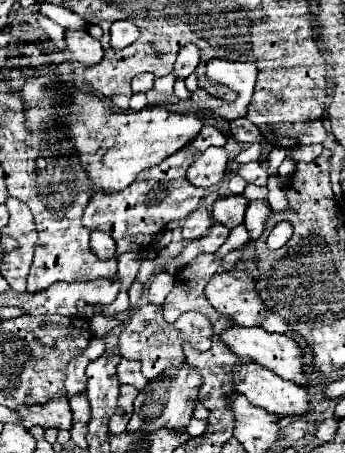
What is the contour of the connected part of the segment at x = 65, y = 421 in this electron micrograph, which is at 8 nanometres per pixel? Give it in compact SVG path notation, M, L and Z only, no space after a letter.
M67 397L61 399L53 399L47 405L33 405L29 407L21 407L19 415L23 419L23 427L31 429L35 425L41 427L55 427L55 429L67 429L73 423L73 415L69 411L69 401Z

